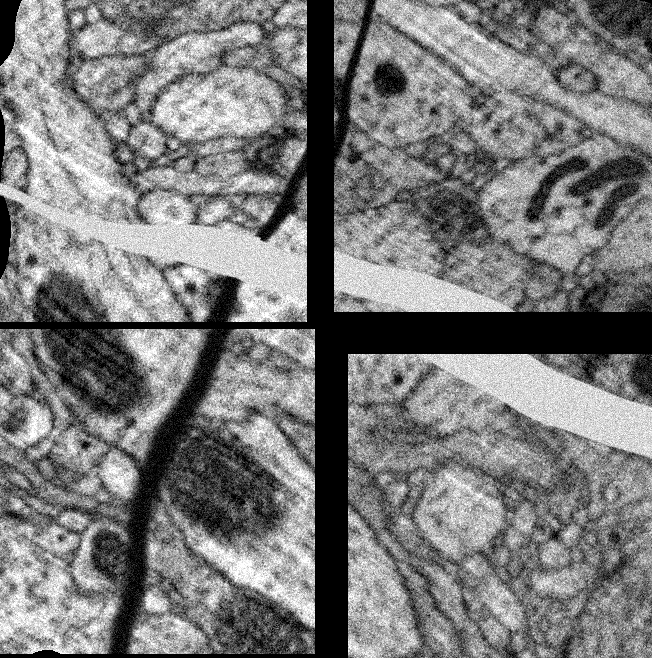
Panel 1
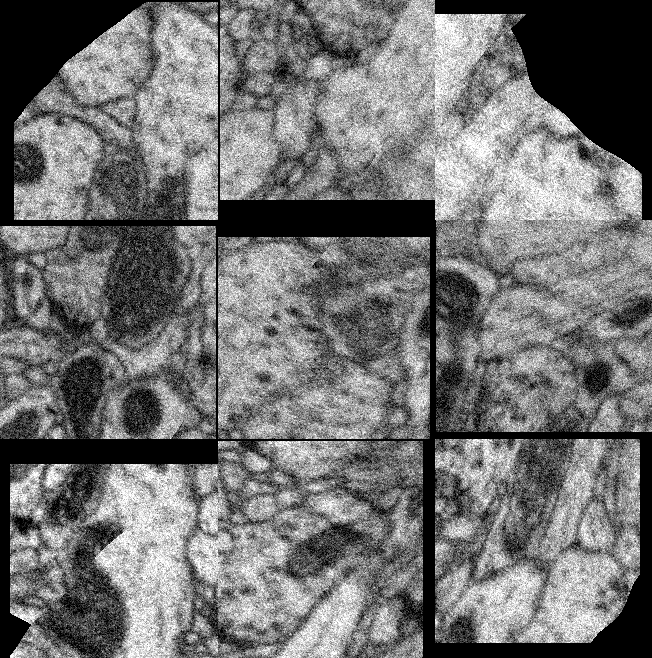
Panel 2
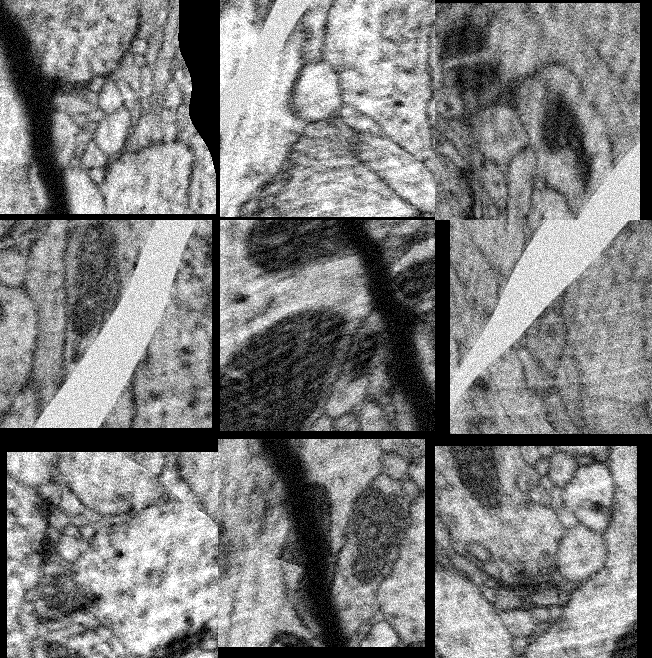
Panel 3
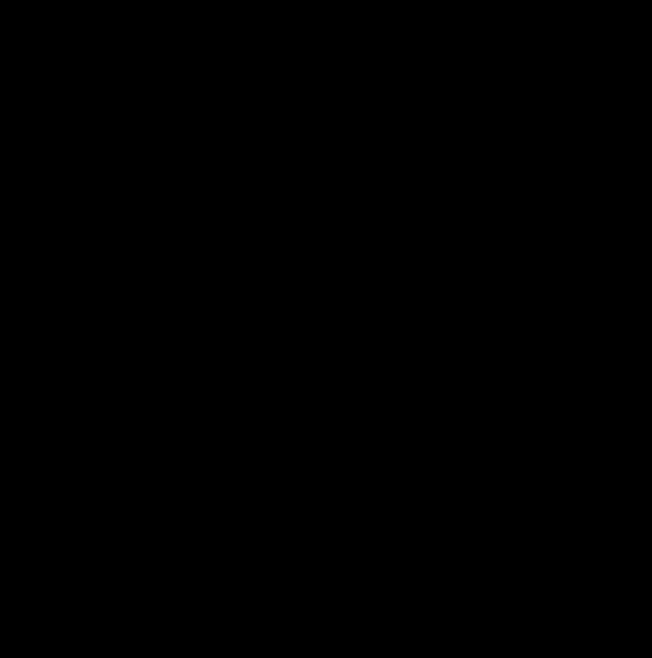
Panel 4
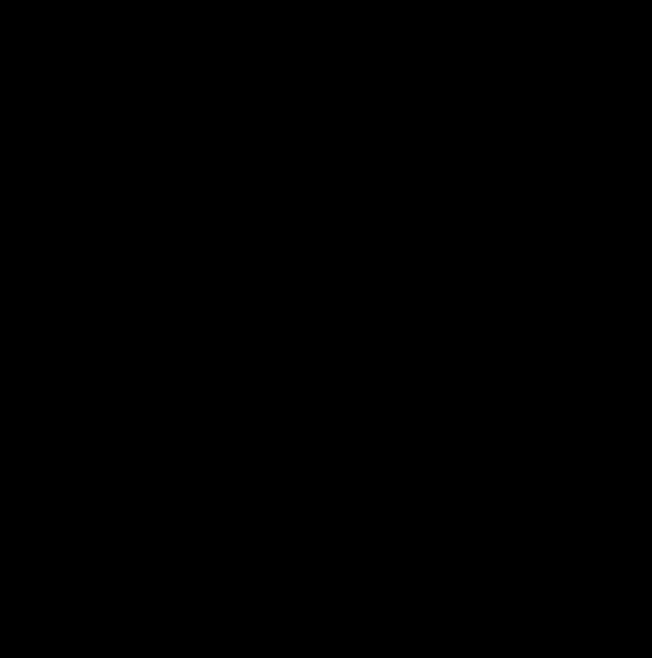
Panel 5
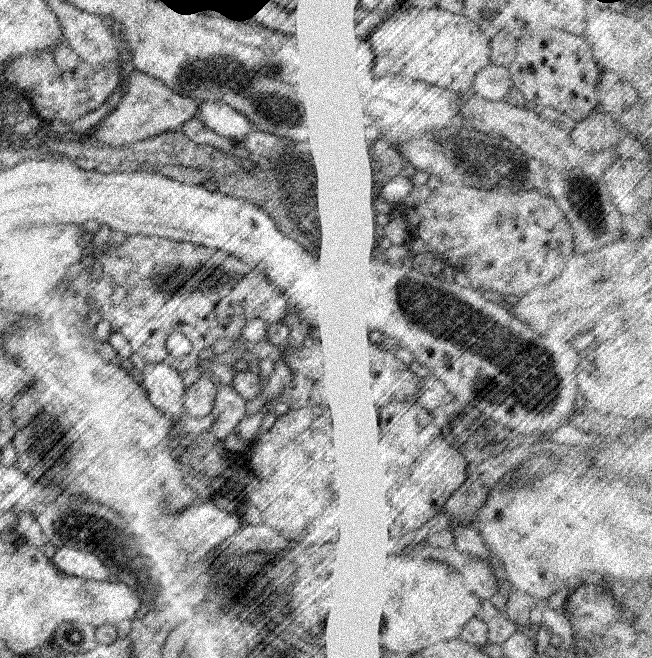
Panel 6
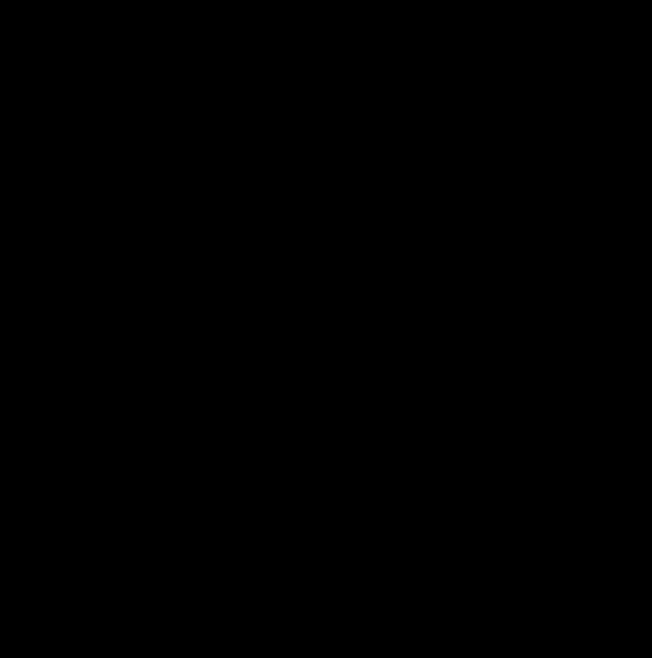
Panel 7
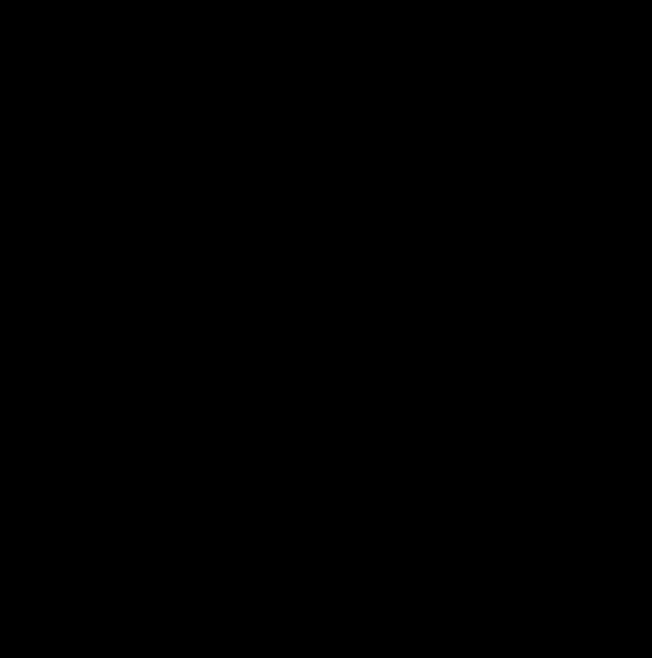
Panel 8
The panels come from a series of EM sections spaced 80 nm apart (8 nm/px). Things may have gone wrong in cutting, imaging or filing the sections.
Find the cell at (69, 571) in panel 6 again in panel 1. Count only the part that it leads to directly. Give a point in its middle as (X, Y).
(118, 470)

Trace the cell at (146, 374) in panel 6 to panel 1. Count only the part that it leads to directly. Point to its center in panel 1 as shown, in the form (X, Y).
(170, 212)

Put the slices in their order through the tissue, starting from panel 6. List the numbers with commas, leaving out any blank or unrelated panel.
6, 2, 3, 1

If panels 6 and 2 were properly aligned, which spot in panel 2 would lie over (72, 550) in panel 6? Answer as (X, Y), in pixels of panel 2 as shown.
(58, 483)

